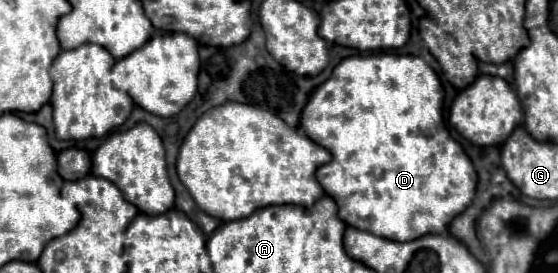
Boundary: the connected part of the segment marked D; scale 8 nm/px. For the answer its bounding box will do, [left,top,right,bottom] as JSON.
[300,53,476,241]

